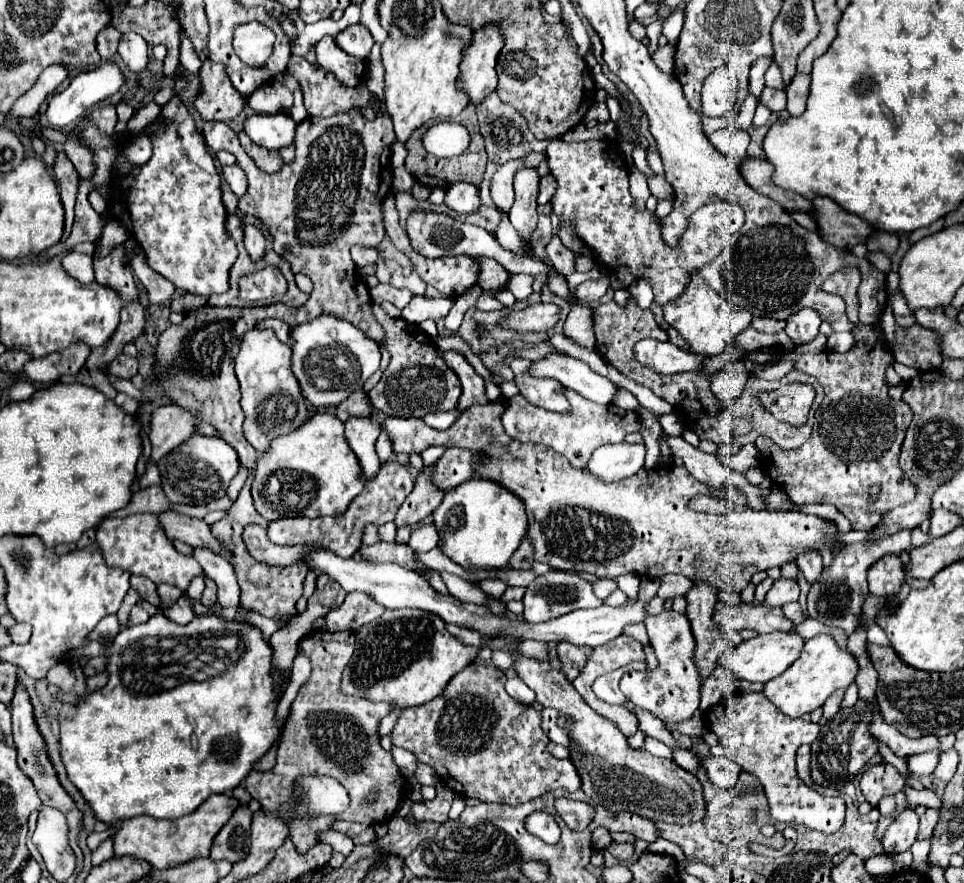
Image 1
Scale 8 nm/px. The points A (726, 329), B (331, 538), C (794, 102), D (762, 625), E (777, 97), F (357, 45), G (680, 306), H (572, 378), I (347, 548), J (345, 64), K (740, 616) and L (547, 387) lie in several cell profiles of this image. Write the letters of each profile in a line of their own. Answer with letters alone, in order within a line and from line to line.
A G
B I
C
D K
E
F
H
J
L

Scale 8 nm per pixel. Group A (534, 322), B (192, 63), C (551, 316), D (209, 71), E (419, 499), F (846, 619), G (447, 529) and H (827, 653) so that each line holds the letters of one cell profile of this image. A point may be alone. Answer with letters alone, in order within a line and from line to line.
A C
B
D
E
F
G
H

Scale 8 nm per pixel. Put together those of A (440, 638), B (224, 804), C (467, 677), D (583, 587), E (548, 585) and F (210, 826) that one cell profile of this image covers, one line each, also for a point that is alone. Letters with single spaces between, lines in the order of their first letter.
A
B F
C
D E

